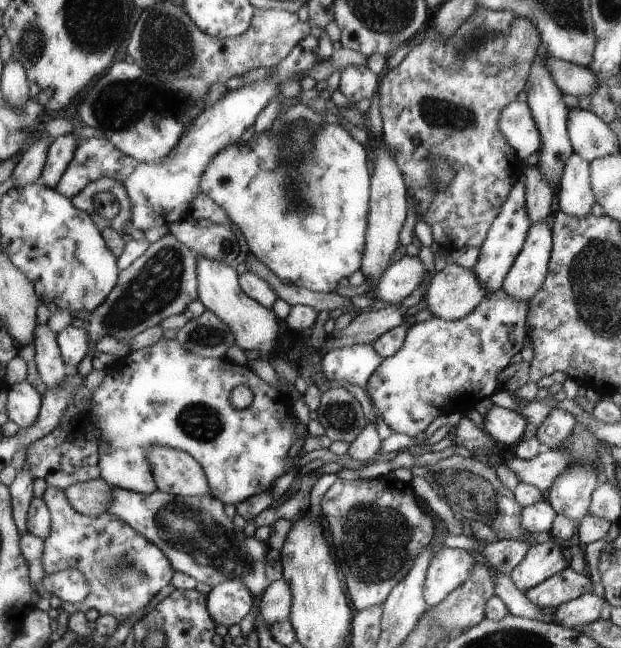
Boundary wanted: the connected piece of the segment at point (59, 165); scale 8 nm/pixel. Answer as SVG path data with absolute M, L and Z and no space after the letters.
M74 133L60 135L52 140L40 178L42 184L55 188L60 177L65 173L66 167L70 164L77 146L78 142L76 142Z

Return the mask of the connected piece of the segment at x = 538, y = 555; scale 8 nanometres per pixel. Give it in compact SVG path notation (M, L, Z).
M551 539L532 545L525 558L509 575L513 583L524 592L556 575L560 570L564 571L566 566L568 562L562 554L562 548Z

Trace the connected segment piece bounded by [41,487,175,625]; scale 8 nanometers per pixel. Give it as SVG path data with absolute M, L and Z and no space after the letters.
M46 487L41 496L51 514L51 533L45 538L43 569L49 575L63 568L76 569L87 578L88 596L76 604L64 601L61 610L76 611L91 616L110 615L121 625L125 620L144 611L150 601L171 583L175 569L169 557L153 541L114 515L97 517L79 513L67 499L66 492Z

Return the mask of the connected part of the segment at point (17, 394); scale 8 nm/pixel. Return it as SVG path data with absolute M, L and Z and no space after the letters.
M30 380L10 386L9 411L12 420L21 428L28 428L38 416L41 407L41 394Z

